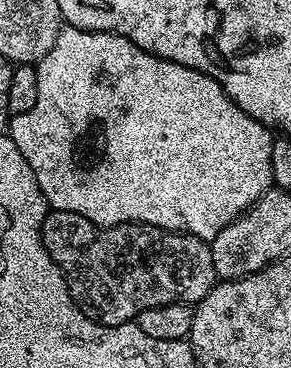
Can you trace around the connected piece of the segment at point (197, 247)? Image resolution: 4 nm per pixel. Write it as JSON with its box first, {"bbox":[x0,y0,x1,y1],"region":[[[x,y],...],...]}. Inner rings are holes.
{"bbox":[43,212,217,325],"region":[[[48,212],[43,221],[43,242],[49,255],[63,270],[68,291],[87,317],[103,325],[125,325],[134,322],[141,311],[166,305],[198,305],[217,283],[213,255],[208,242],[188,233],[171,233],[152,225],[113,225],[104,228],[83,249],[83,218],[75,213]]]}

